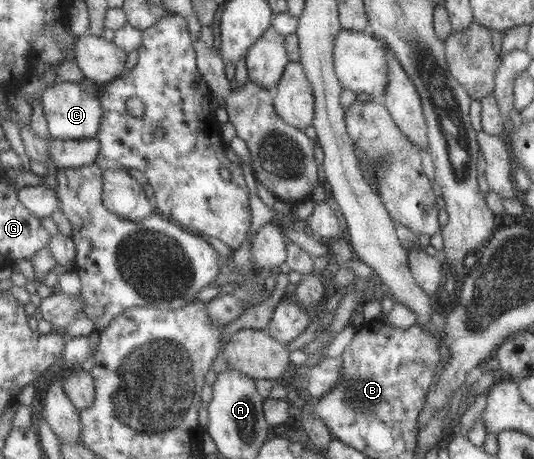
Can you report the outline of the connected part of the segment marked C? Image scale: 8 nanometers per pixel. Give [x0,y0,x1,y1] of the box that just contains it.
[42,82,105,140]

